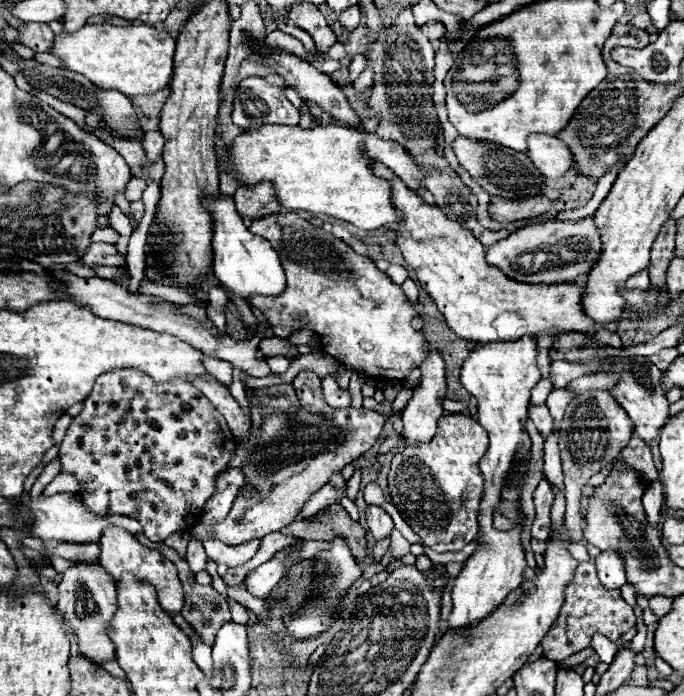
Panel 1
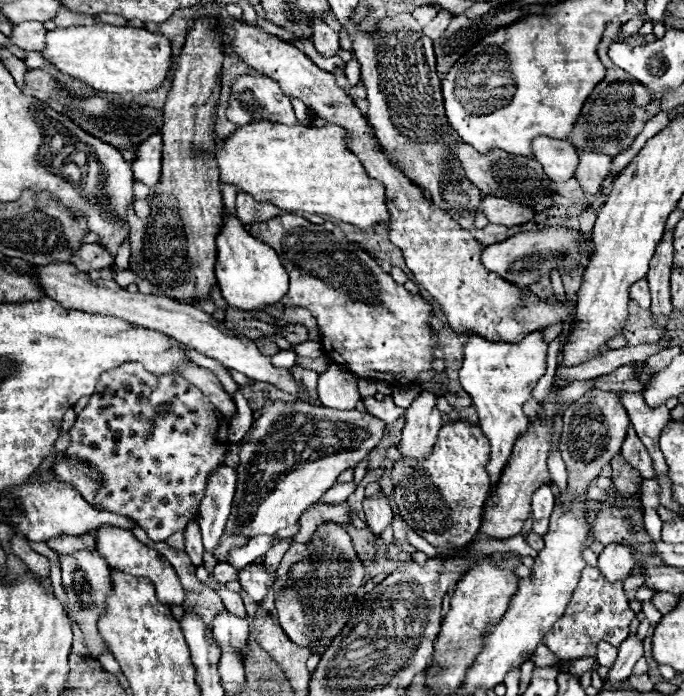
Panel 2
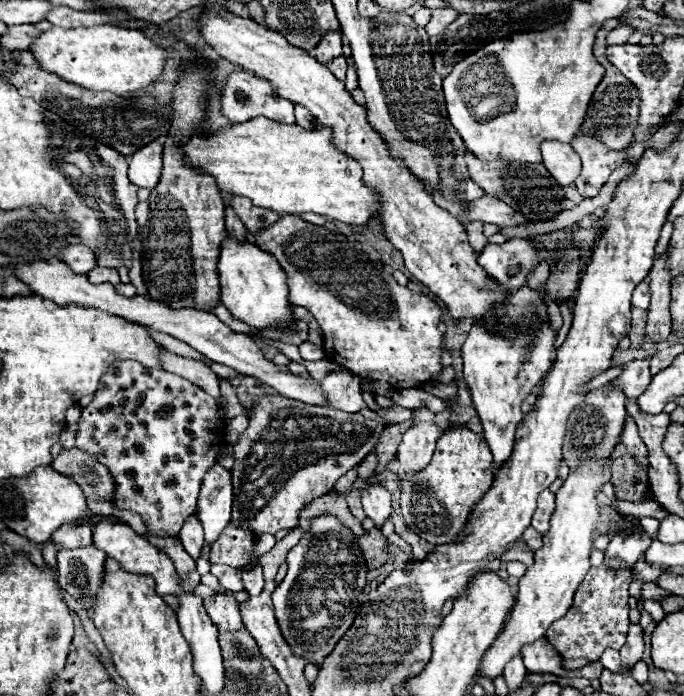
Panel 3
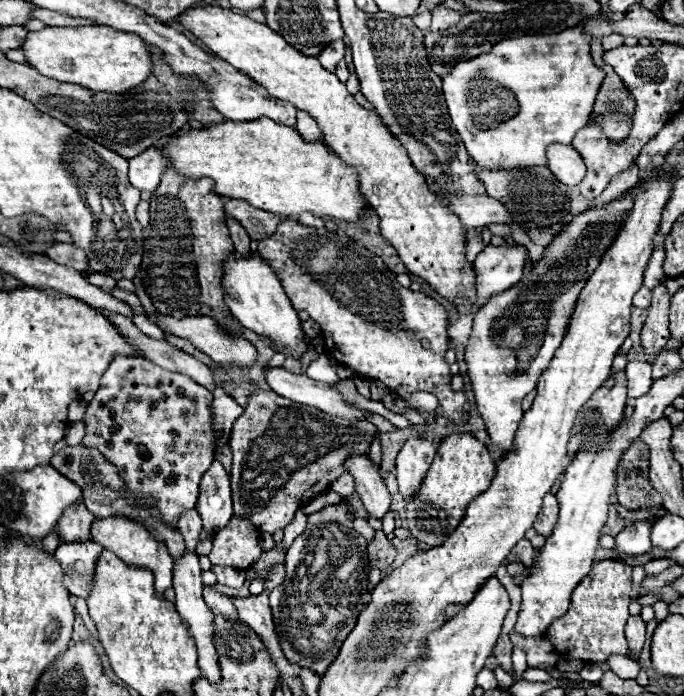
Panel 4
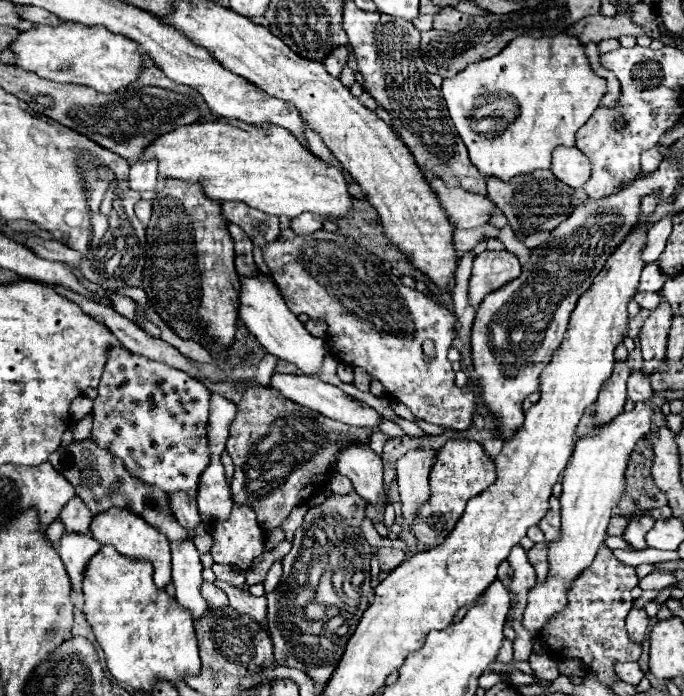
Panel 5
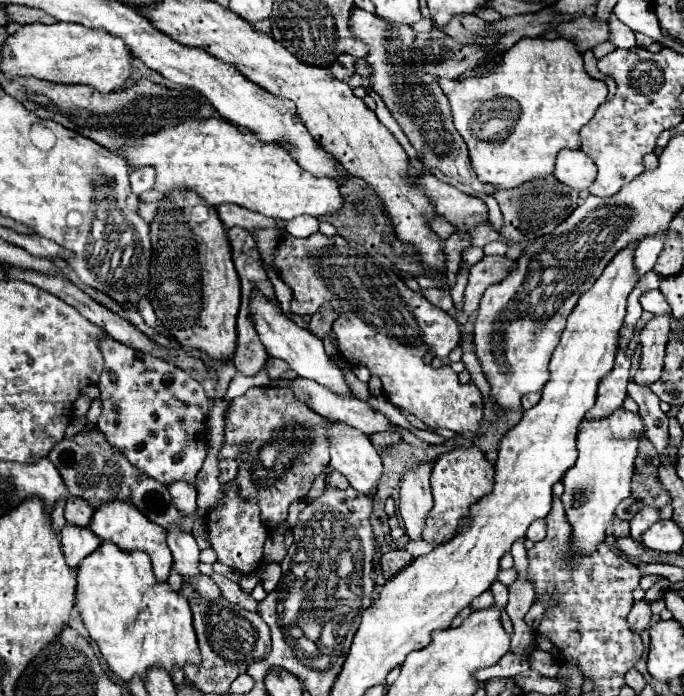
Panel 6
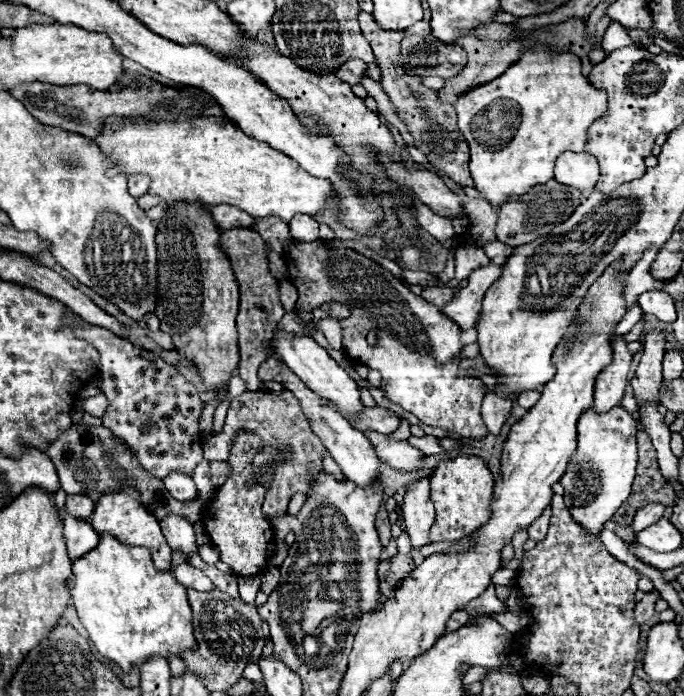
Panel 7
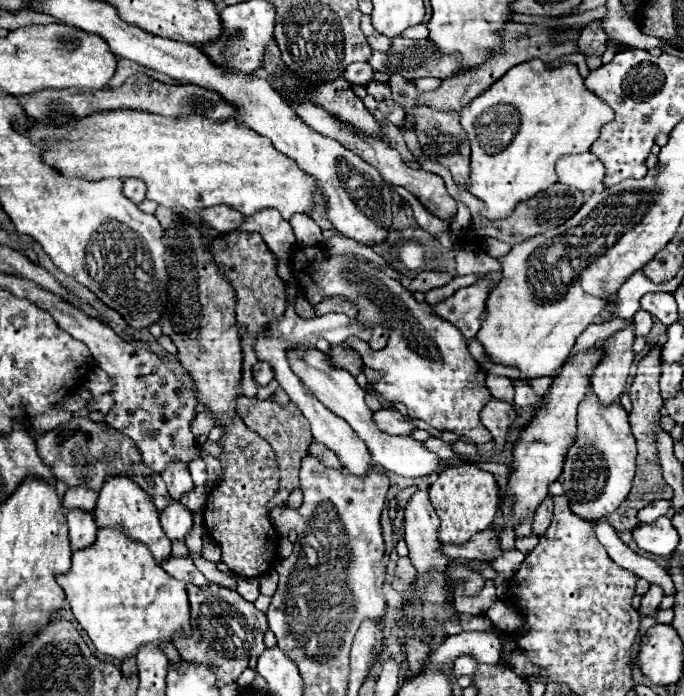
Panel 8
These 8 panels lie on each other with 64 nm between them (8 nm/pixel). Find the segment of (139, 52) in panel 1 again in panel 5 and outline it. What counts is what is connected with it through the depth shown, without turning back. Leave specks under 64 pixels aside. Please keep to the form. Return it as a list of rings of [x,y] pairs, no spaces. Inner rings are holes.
[[[68,22],[54,28],[37,24],[36,28],[22,32],[14,40],[14,52],[18,54],[14,66],[36,72],[46,80],[60,84],[82,84],[102,94],[120,92],[128,84],[136,82],[142,74],[142,56],[138,52],[138,44],[102,26],[82,26]]]

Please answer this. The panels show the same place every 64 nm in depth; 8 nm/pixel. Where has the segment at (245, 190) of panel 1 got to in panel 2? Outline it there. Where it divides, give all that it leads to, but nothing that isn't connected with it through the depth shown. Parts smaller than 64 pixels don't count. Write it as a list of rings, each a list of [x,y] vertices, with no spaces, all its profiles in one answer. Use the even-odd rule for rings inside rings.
[[[238,192],[236,196],[236,216],[242,220],[242,224],[266,222],[280,216],[280,212],[282,210],[276,210],[276,206],[270,206],[270,202],[256,202],[250,194]]]

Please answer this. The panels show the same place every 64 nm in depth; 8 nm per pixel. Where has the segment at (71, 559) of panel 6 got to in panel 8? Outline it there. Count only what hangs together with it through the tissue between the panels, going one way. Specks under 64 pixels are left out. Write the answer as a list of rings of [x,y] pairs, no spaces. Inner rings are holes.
[[[72,510],[68,512],[68,538],[70,538],[70,548],[72,552],[84,550],[96,542],[96,522],[92,512],[82,514],[82,510]]]

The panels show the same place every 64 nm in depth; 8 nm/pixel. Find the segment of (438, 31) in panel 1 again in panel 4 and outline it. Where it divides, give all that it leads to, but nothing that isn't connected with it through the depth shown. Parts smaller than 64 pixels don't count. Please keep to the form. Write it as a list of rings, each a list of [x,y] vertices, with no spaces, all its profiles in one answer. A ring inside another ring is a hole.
[[[436,6],[436,8],[432,10],[432,24],[430,24],[428,30],[430,30],[430,32],[446,30],[446,28],[458,24],[460,18],[462,18],[460,12],[456,12],[456,10],[448,10],[448,8],[444,8],[444,6]]]

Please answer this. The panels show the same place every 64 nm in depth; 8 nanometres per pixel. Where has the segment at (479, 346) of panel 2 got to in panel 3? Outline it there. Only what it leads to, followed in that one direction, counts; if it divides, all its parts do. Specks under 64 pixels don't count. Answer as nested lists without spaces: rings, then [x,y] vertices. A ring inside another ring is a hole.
[[[528,286],[518,288],[508,302],[504,302],[504,326],[520,326],[522,334],[518,338],[502,338],[488,334],[482,326],[472,326],[468,338],[462,346],[464,358],[464,382],[470,390],[474,408],[482,420],[484,438],[492,450],[492,470],[494,474],[502,466],[504,460],[510,458],[514,446],[514,432],[524,422],[524,414],[520,404],[532,390],[542,382],[550,368],[552,346],[556,340],[556,332],[552,332],[550,322],[542,322],[540,318],[548,316],[548,306],[540,304],[540,294],[530,290]]]

